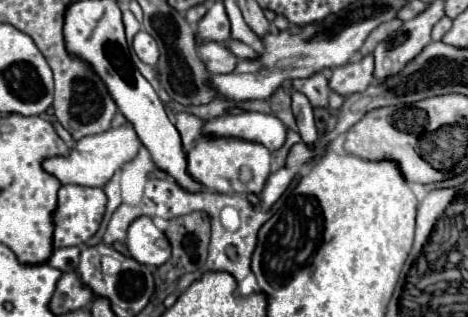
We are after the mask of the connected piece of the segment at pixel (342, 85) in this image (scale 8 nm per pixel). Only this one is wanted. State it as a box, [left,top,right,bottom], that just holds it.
[329,53,373,97]

